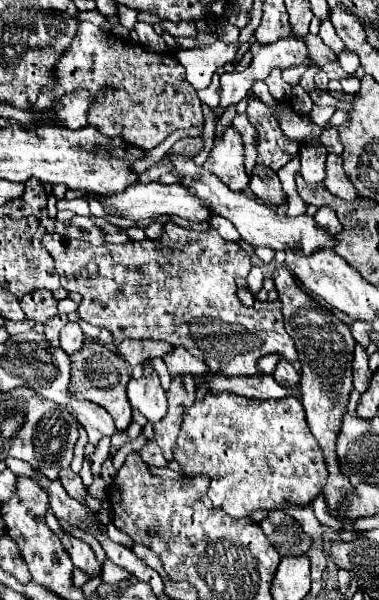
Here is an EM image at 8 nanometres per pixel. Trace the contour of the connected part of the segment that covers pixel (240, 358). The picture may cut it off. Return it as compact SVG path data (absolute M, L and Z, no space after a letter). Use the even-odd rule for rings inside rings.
M168 221L164 233L162 233L162 239L144 239L144 241L126 241L122 245L114 245L114 243L104 243L100 247L96 245L90 245L90 243L84 243L84 241L76 241L76 239L68 239L68 237L60 237L60 235L44 235L42 239L42 245L46 247L46 251L52 255L54 263L56 263L56 269L60 273L60 283L64 289L68 291L78 291L84 299L82 299L82 305L78 307L78 315L88 321L90 325L96 325L96 327L106 327L108 331L112 331L114 335L114 343L122 343L124 339L138 339L138 341L144 341L144 339L162 339L162 341L168 341L170 345L182 345L186 347L196 359L204 361L208 365L208 371L206 375L178 375L174 381L171 382L170 389L166 391L166 399L168 401L168 413L164 415L164 419L160 423L154 425L154 439L158 443L158 447L162 449L162 455L166 461L172 461L174 459L174 443L176 443L176 437L178 437L178 429L180 429L180 423L182 423L182 415L184 411L194 403L196 400L197 388L203 381L206 381L206 377L212 377L212 375L222 375L222 377L250 377L250 375L260 375L258 371L258 359L266 353L276 353L280 351L280 355L284 359L288 359L292 363L292 367L296 371L300 371L300 361L298 361L298 351L294 347L294 341L292 337L284 331L284 319L282 319L282 311L280 309L254 309L254 307L246 307L238 297L236 297L236 277L244 277L244 271L250 271L250 257L248 253L240 247L240 243L236 241L226 241L218 235L216 229L204 229L204 231L196 231L196 229L186 229L186 227L180 227L172 221Z

